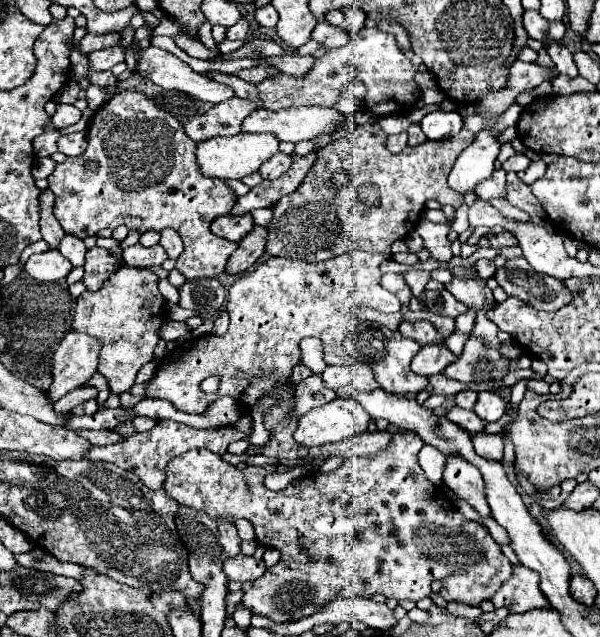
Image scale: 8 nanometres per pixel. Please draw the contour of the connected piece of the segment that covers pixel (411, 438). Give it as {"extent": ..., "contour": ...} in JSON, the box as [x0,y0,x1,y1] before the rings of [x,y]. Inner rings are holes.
{"extent":[163,433,511,621],"contour":[[[397,433],[387,451],[371,459],[345,459],[339,469],[293,479],[283,491],[269,491],[263,483],[267,475],[277,473],[277,465],[245,467],[245,471],[239,471],[207,449],[191,449],[167,465],[167,481],[163,487],[177,503],[205,509],[213,519],[249,519],[255,529],[255,539],[281,551],[277,567],[267,569],[267,573],[255,579],[253,587],[243,595],[243,605],[251,609],[251,613],[261,613],[273,621],[297,621],[299,617],[313,615],[339,593],[343,597],[373,597],[375,593],[383,593],[387,599],[419,601],[431,595],[431,583],[435,579],[443,583],[441,595],[447,603],[459,601],[479,605],[491,599],[495,589],[511,575],[511,563],[489,531],[465,519],[451,505],[443,489],[439,499],[439,489],[427,481],[417,461],[421,447],[423,441],[419,441],[415,433]]]}

